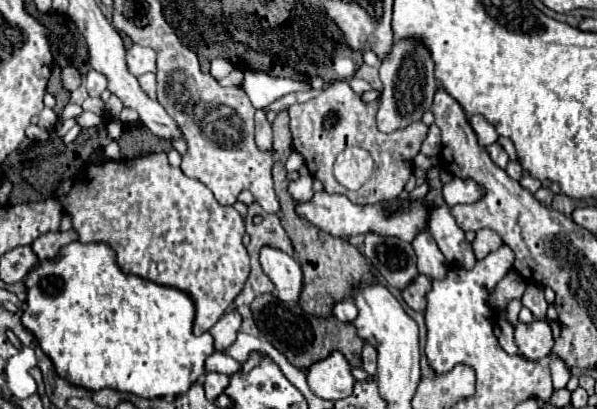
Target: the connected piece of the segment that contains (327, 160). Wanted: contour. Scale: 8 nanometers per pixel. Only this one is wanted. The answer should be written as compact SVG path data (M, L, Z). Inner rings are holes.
M333 82L315 98L303 104L293 104L289 108L293 148L305 158L305 164L311 176L323 182L325 192L343 194L351 198L351 202L359 202L359 206L385 202L385 200L397 198L403 192L403 186L411 176L411 160L419 152L419 146L427 136L427 126L423 122L413 122L403 130L397 130L393 134L383 134L375 126L375 112L377 112L377 106L365 104L361 96L357 96L349 88L347 82ZM347 146L361 146L375 160L373 176L367 180L365 186L359 188L359 192L345 190L333 176L333 160Z

